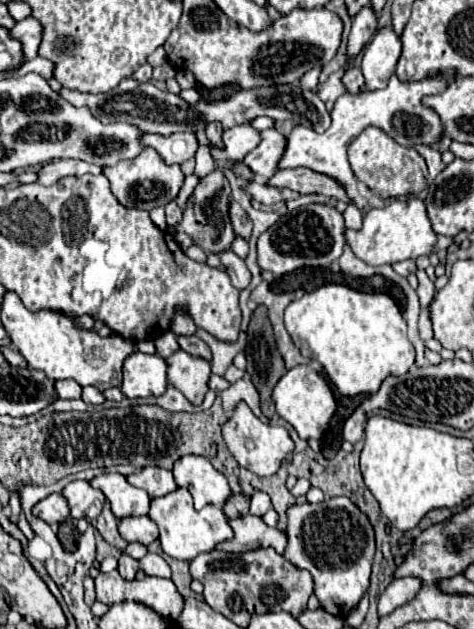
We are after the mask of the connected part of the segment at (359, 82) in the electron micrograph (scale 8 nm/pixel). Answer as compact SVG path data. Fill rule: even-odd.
M348 68L346 72L344 72L344 84L346 84L346 88L348 88L348 92L350 94L360 94L360 92L364 92L364 76L362 76L362 72L360 72L360 68Z

